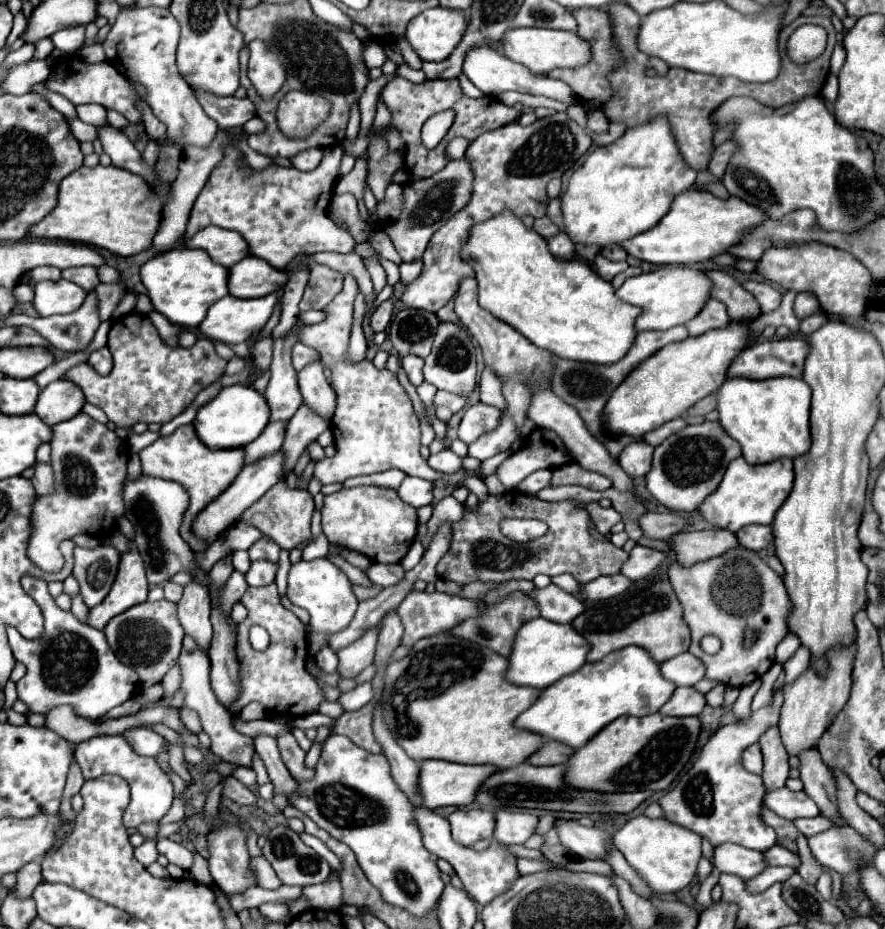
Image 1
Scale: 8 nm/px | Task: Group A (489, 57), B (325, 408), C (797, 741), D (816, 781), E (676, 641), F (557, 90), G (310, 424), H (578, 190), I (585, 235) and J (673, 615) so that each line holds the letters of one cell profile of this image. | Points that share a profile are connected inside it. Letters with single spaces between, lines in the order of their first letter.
A F
B
C
D
E J
G
H I

